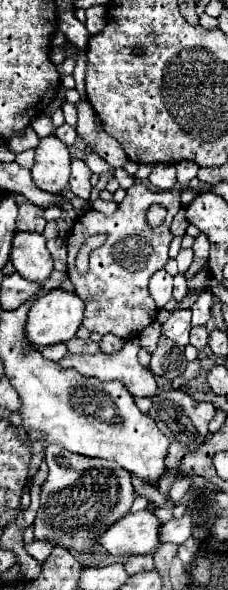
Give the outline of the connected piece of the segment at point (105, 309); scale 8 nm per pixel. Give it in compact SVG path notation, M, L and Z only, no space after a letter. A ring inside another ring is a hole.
M182 161L175 165L177 177L179 179L176 190L170 192L152 192L150 188L142 184L134 184L132 188L126 190L124 202L118 206L118 210L112 216L104 216L90 208L84 212L68 240L68 276L76 288L76 294L84 300L86 312L82 326L90 332L98 334L116 334L122 340L136 338L148 324L156 320L158 306L148 294L148 282L152 274L168 262L168 246L172 242L170 234L170 222L180 210L180 188L189 188L189 181L196 177L199 166L194 162ZM152 204L162 204L168 210L166 220L160 226L150 226L146 222L146 212ZM102 234L106 236L106 242L90 252L90 272L86 276L80 276L74 260L80 252L80 248L86 244L90 236Z

